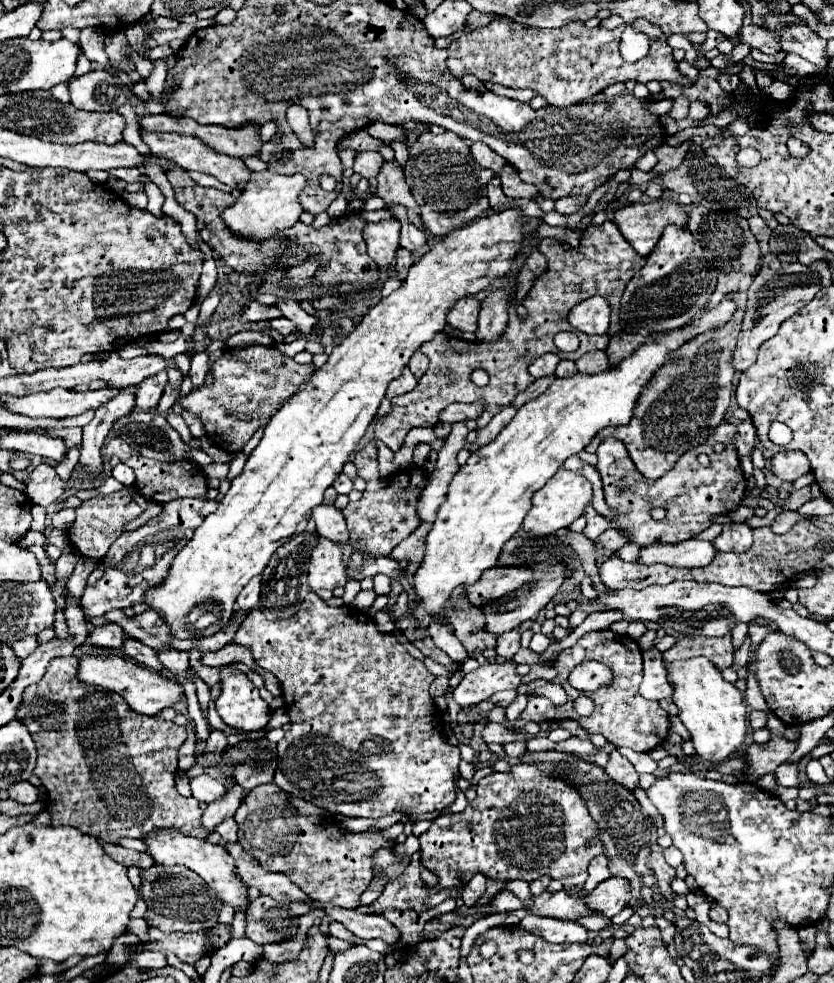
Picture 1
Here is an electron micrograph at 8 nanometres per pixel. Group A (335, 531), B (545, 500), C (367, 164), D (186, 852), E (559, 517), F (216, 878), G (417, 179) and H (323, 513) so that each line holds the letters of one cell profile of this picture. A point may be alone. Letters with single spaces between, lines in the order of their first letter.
A H
B E
C
D F
G

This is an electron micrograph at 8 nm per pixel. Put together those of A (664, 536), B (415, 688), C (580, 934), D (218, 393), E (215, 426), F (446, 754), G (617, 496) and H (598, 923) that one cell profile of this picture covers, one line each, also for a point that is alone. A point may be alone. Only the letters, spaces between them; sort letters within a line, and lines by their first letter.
A G
B F
C
D E
H

